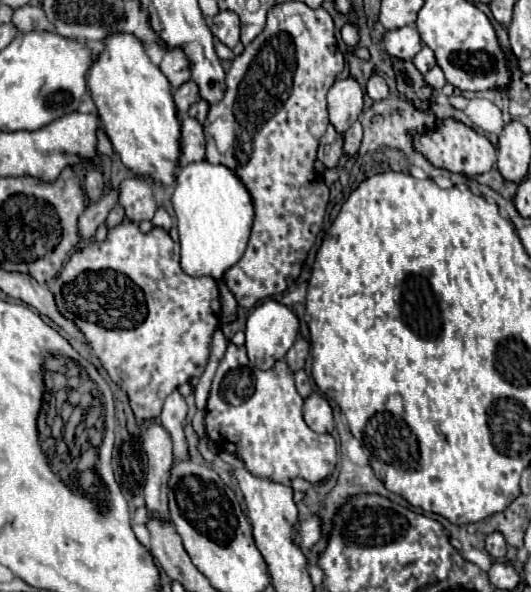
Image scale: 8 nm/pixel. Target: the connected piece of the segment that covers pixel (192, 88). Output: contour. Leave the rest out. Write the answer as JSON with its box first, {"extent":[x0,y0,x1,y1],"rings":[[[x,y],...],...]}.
{"extent":[173,81,199,113],"rings":[[[187,81],[179,89],[173,91],[173,99],[177,103],[179,113],[185,113],[193,103],[199,101],[199,89],[197,89],[197,85],[193,81]]]}

